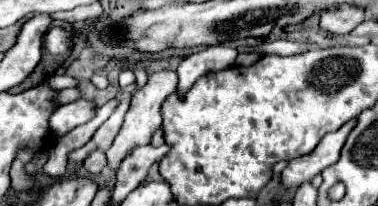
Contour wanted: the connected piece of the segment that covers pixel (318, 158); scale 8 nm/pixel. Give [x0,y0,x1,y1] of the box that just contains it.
[282,120,356,188]

